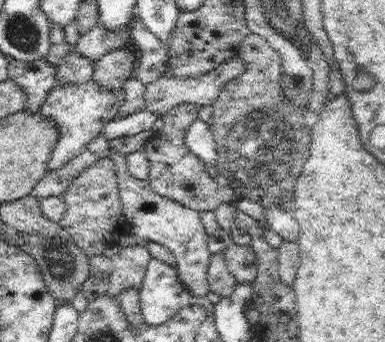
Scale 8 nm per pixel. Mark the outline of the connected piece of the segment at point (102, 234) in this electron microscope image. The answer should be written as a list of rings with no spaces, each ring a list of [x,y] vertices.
[[[110,157],[100,158],[93,166],[86,168],[73,180],[73,183],[62,194],[67,209],[63,220],[58,223],[62,227],[64,238],[75,242],[88,256],[100,255],[102,250],[116,244],[117,239],[128,229],[124,226],[125,214],[119,197],[116,166]]]

